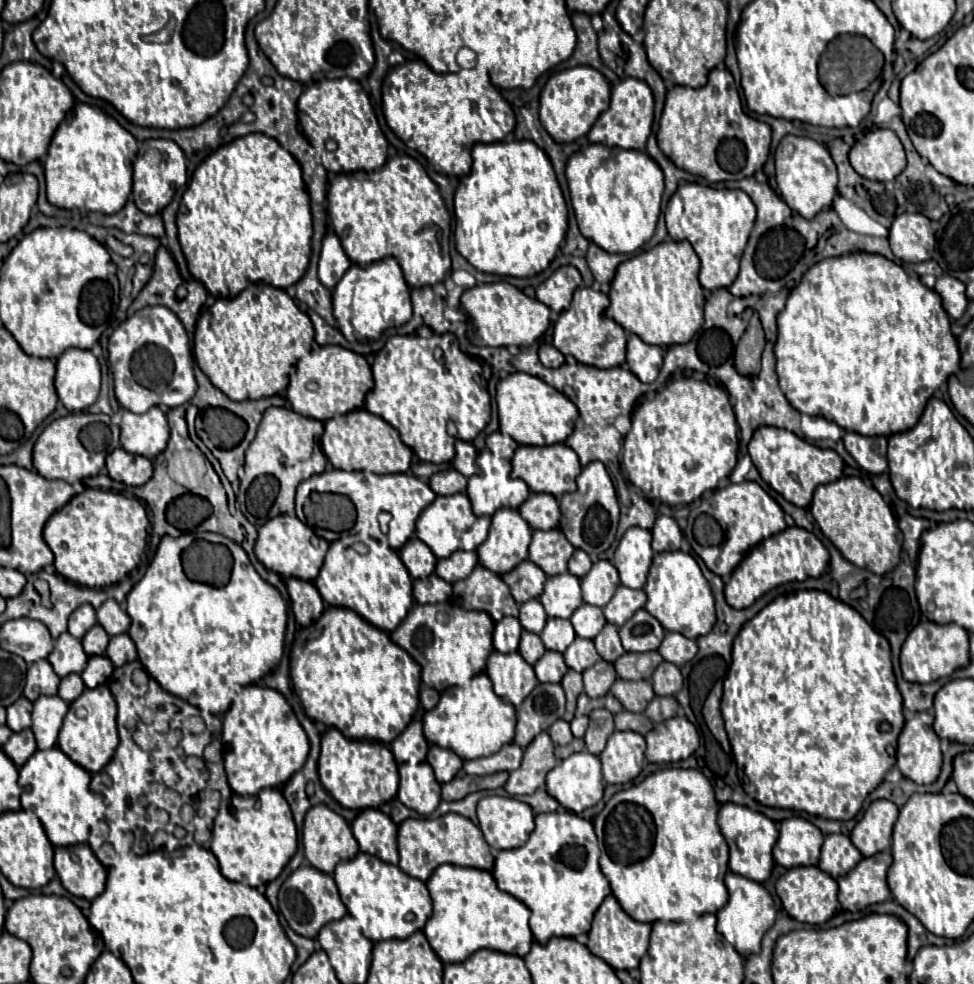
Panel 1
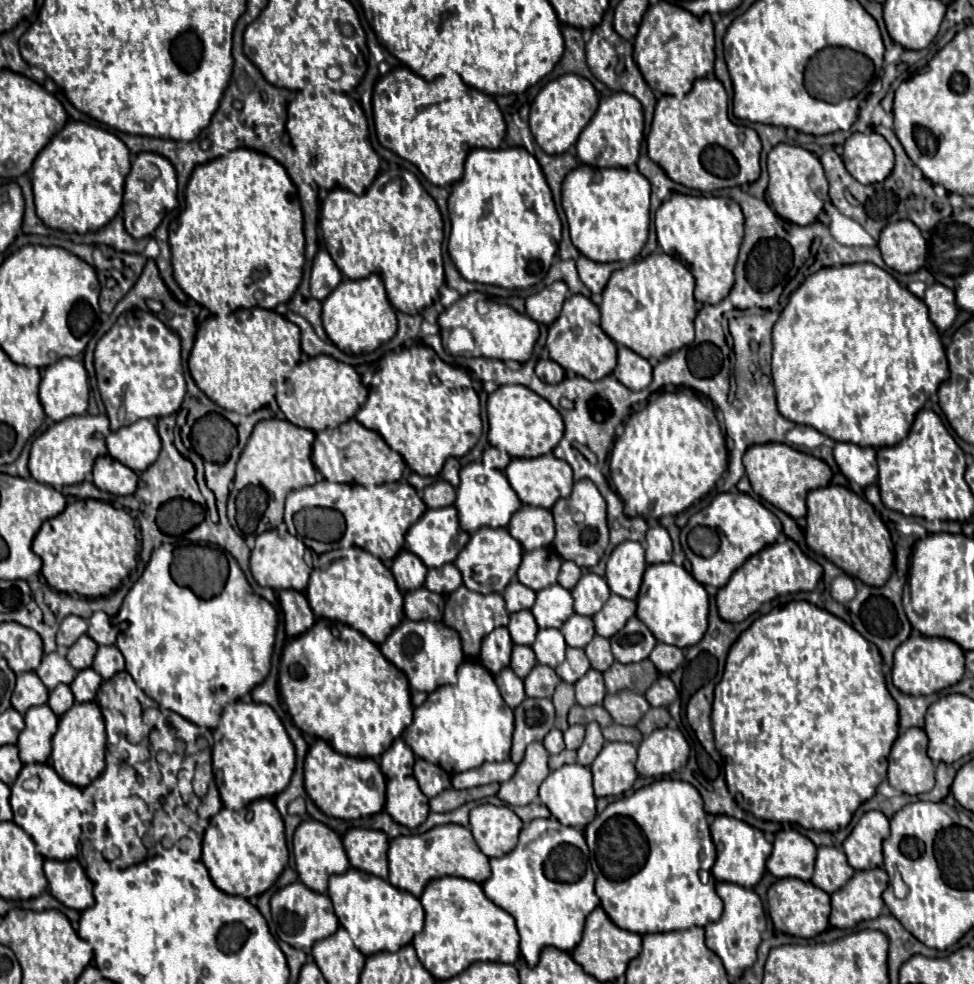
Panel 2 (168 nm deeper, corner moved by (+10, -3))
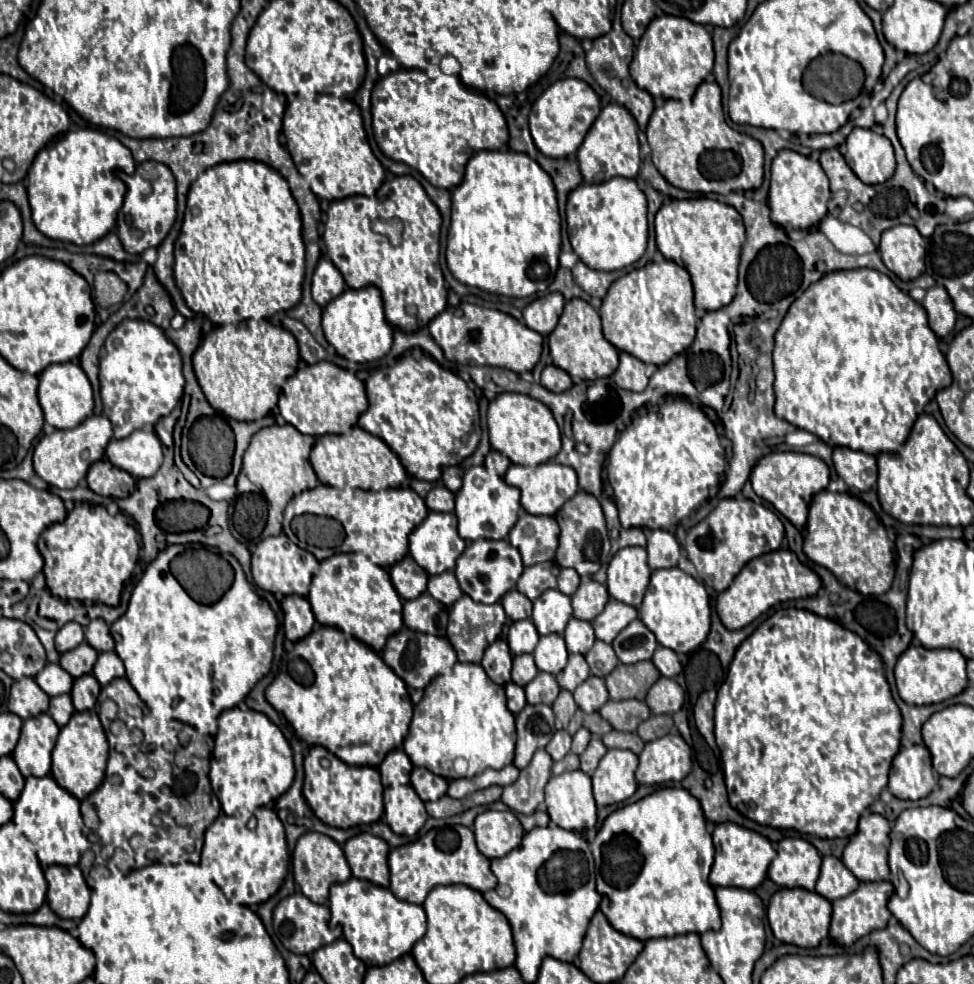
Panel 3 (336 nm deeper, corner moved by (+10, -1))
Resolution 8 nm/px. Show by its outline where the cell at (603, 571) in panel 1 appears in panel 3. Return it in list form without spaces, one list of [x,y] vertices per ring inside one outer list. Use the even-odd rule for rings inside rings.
[[[584,581],[578,591],[572,595],[572,607],[574,607],[574,617],[582,621],[592,621],[596,615],[602,613],[604,605],[608,603],[610,595],[604,585],[596,581]]]

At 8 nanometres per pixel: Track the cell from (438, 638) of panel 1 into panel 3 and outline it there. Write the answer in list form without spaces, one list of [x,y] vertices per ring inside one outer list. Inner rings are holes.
[[[402,627],[400,633],[392,635],[382,651],[384,663],[412,689],[424,689],[434,677],[446,673],[456,663],[456,653],[442,637],[428,637],[424,633],[412,633],[408,627]]]

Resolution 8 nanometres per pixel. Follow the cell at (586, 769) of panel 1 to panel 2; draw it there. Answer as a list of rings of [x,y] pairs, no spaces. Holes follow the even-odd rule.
[[[572,763],[572,765],[562,765],[556,771],[550,771],[550,775],[540,785],[540,801],[564,825],[570,825],[570,827],[588,825],[596,815],[596,797],[592,791],[590,769],[580,765],[580,763]]]

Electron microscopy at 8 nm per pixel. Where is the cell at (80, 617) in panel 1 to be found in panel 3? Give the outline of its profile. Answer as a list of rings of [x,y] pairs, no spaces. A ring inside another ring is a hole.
[[[66,623],[58,633],[56,633],[56,651],[66,653],[74,647],[78,647],[84,641],[84,629],[76,623]]]

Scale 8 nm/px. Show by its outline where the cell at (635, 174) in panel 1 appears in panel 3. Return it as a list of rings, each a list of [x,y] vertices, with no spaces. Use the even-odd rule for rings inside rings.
[[[614,177],[600,185],[582,183],[580,189],[574,189],[568,197],[566,223],[574,253],[590,269],[618,271],[636,263],[646,251],[646,195],[634,179]]]

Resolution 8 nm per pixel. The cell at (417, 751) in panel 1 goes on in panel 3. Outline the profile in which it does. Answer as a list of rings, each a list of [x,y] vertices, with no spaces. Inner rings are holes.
[[[396,749],[396,751],[388,753],[388,757],[378,767],[378,771],[380,771],[384,787],[408,785],[410,783],[410,773],[412,773],[412,763],[402,749]]]

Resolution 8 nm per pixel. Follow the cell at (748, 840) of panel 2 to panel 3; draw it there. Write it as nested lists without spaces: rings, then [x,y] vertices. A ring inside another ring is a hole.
[[[724,823],[724,825],[716,825],[712,839],[716,849],[714,865],[708,877],[712,887],[740,887],[740,889],[754,891],[766,879],[768,865],[776,857],[776,851],[766,837],[758,835],[756,831],[744,829],[736,823]]]

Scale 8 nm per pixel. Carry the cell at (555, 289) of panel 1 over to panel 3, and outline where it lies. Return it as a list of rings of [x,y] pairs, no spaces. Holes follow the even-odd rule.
[[[550,293],[526,305],[526,309],[522,311],[524,323],[532,331],[538,331],[540,335],[550,335],[562,315],[562,309],[564,309],[564,297],[560,293]]]

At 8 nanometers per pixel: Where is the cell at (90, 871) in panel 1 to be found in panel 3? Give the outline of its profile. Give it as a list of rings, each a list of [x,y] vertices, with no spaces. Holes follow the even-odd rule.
[[[50,865],[44,871],[48,881],[46,901],[62,919],[82,919],[90,905],[90,887],[84,881],[80,867]]]

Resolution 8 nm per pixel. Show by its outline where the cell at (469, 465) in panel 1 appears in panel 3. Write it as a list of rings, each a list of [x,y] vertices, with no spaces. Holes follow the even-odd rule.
[[[448,467],[448,469],[444,469],[444,475],[442,475],[444,487],[448,491],[456,493],[460,489],[460,485],[462,485],[462,475],[464,475],[464,471],[460,467]]]

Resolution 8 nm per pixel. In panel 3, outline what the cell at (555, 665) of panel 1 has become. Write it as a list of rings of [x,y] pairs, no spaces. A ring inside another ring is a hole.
[[[542,671],[524,689],[526,689],[528,705],[538,705],[538,703],[552,705],[560,693],[556,677],[550,673],[542,673]]]

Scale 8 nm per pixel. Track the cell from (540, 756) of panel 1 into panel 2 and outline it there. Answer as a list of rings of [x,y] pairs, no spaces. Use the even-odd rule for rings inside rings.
[[[530,743],[514,777],[500,785],[498,799],[502,799],[510,807],[528,805],[536,801],[538,787],[548,777],[548,773],[548,751],[542,743]]]

